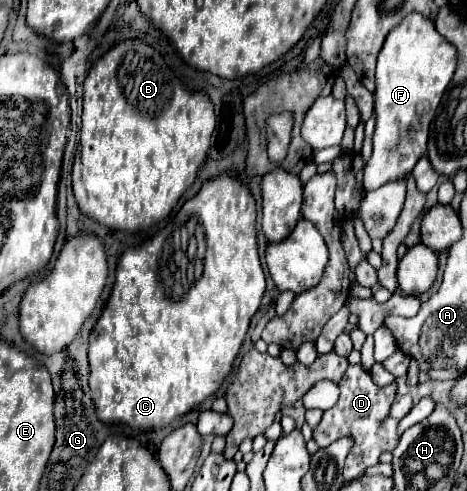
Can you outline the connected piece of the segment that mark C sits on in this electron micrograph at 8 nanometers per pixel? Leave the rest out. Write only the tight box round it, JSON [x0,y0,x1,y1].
[89,175,267,431]

